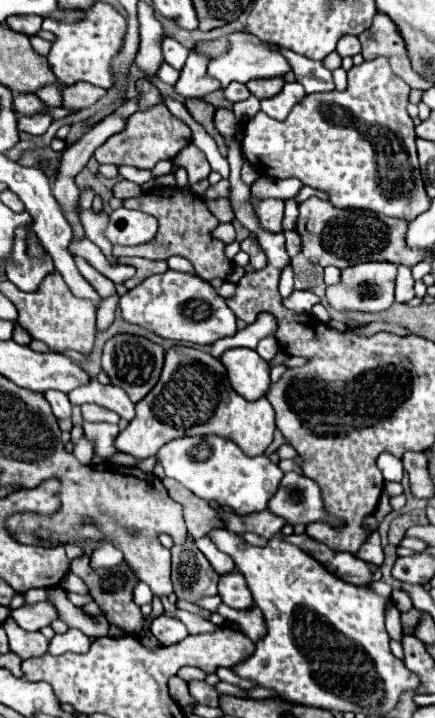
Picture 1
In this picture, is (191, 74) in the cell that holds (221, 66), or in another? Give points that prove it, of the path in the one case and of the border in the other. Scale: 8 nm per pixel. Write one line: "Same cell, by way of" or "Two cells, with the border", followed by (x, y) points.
Two cells, with the border (211, 59), (207, 68), (207, 72), (212, 77), (215, 77), (221, 83), (221, 87)

